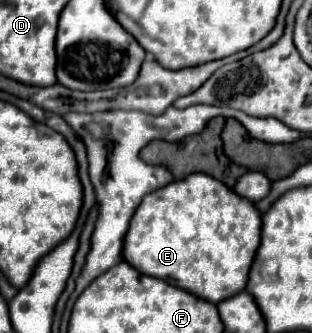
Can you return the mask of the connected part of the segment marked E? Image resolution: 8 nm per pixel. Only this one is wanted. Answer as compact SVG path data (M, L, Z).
M191 173L189 177L171 181L169 185L143 197L123 239L121 257L141 273L165 279L199 299L209 299L209 303L219 303L221 299L229 299L229 295L245 289L249 267L259 247L259 235L261 213L253 203L249 203L249 199L237 197L233 189L205 173Z

